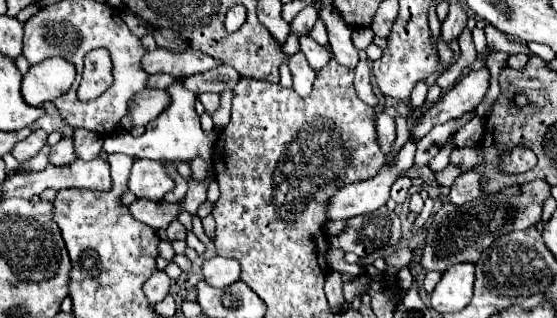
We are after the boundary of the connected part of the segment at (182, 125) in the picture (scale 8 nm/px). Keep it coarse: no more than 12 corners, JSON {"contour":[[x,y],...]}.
{"contour":[[179,76],[171,102],[145,134],[115,130],[107,154],[191,162],[213,158],[215,134],[201,128],[197,94]]}

